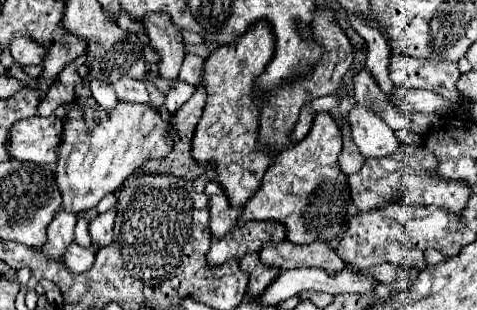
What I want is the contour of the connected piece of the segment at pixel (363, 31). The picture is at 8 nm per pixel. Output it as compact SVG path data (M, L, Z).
M353 19L351 21L355 31L367 41L367 71L375 77L379 89L389 97L391 91L393 91L393 83L389 79L389 61L391 61L391 49L385 41L385 37L381 35L381 31L375 31L373 27L367 27L365 23L359 23L359 19Z

